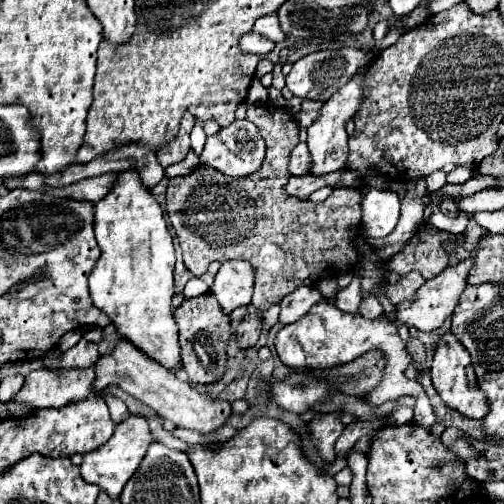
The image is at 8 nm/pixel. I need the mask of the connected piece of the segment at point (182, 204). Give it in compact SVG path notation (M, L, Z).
M247 105L247 119L257 125L259 133L263 135L267 143L267 157L261 165L261 169L251 177L231 179L223 177L223 173L199 165L189 175L169 179L167 183L167 215L169 221L177 233L179 245L183 249L183 261L187 269L201 277L209 263L213 261L229 261L229 259L243 259L249 261L255 269L255 293L253 293L253 305L259 311L265 311L267 305L279 303L285 295L289 295L293 289L301 285L313 285L327 277L339 277L345 271L353 271L357 267L357 249L353 245L355 231L361 223L361 205L357 203L359 189L339 187L333 189L327 201L315 205L309 199L299 201L295 197L287 197L283 193L289 173L287 173L287 161L293 151L293 147L299 143L299 127L293 121L293 115L287 109L275 109L273 105Z

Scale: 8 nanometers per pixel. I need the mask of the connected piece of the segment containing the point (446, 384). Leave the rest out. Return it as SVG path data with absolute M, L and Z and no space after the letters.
M445 333L443 339L439 341L437 349L435 349L435 359L433 359L433 367L431 367L431 381L433 381L433 387L437 389L437 393L441 395L441 399L451 409L459 411L461 415L481 421L489 413L489 401L477 385L477 377L475 377L475 371L473 371L471 357L463 349L463 345L459 345L459 341L455 339L453 333Z

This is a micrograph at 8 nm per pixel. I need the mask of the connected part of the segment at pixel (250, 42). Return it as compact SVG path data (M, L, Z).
M247 33L247 35L243 35L241 37L241 49L243 51L247 51L247 53L257 53L257 55L267 55L269 51L273 51L273 47L275 47L275 43L271 41L271 39L267 39L267 37L263 37L263 35L259 35L259 33Z

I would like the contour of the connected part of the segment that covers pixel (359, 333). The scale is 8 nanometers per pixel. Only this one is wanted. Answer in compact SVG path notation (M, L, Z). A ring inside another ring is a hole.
M321 301L319 305L311 307L311 311L301 317L301 321L295 321L287 327L283 327L277 337L275 337L275 351L281 359L281 363L289 369L327 369L327 367L337 367L351 363L353 359L365 355L367 351L381 351L385 359L385 369L383 369L383 379L375 389L369 393L363 393L361 399L365 399L369 405L381 405L389 399L399 399L403 395L415 395L417 405L415 405L415 423L423 425L425 429L431 429L435 423L435 413L431 409L431 403L421 387L419 381L409 381L405 379L403 371L411 363L411 355L407 351L405 341L401 341L395 325L387 325L387 321L379 319L363 319L357 313L343 313L339 311L333 303Z

